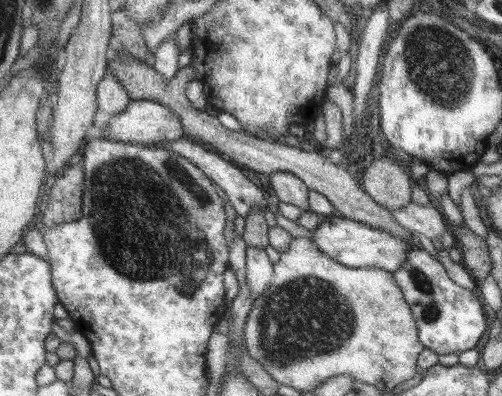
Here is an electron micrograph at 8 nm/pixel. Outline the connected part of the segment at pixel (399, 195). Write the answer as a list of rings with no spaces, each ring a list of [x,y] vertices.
[[[383,155],[362,176],[364,190],[385,209],[402,208],[412,200],[410,182],[404,165]]]

